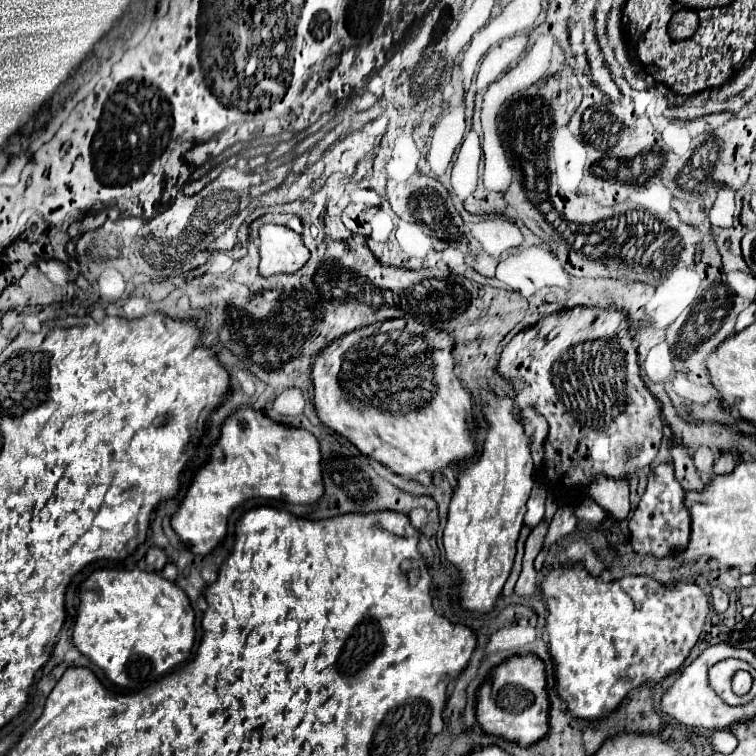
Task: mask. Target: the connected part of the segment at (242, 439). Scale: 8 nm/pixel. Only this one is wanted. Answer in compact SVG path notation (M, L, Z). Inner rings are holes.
M242 407L234 415L230 415L222 425L222 435L218 443L212 447L212 459L196 473L186 493L186 499L172 517L172 527L180 535L180 539L192 547L190 549L192 553L208 555L226 537L228 519L232 511L246 499L264 497L264 499L278 499L302 505L316 503L324 495L320 459L322 459L320 445L312 433L308 433L306 429L280 425L252 407Z

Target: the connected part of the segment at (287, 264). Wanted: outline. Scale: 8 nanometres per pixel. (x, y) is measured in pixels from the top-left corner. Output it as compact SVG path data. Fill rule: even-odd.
M284 225L260 227L260 273L264 277L276 273L294 273L310 259L310 251L302 235Z

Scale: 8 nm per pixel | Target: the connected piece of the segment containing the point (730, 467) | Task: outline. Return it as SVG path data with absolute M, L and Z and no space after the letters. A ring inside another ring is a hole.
M722 453L722 455L718 457L716 465L714 465L714 473L716 473L716 475L728 475L728 473L734 471L734 467L736 467L734 455L732 455L732 453Z

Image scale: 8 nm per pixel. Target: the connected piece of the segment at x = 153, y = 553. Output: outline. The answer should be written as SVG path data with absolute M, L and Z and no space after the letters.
M150 547L144 561L146 561L146 565L148 565L150 569L154 569L154 571L160 573L160 571L164 569L164 565L168 563L168 557L166 557L164 549L160 549L160 547Z

